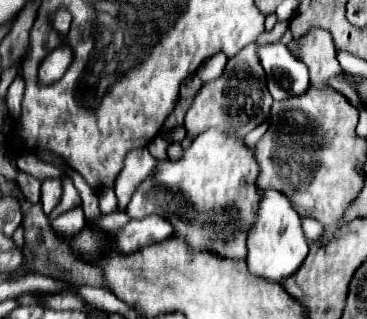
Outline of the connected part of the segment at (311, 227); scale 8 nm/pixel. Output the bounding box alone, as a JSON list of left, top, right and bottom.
[302,217,319,242]

